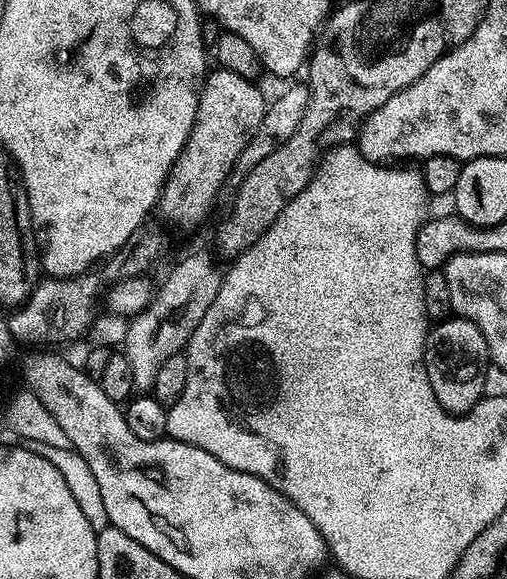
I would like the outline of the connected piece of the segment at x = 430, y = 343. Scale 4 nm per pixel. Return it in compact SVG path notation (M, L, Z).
M459 315L438 319L434 324L437 325L433 329L430 327L423 336L423 359L432 399L436 400L448 412L454 414L469 412L487 392L485 389L485 367L488 369L491 364L487 342L483 338L483 334L479 334L479 326L475 326L475 322L464 320Z

